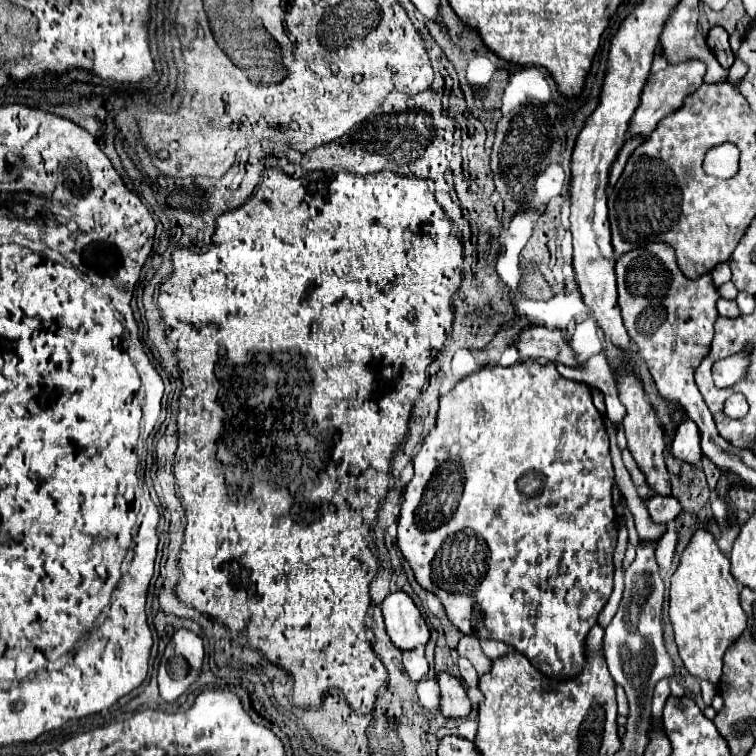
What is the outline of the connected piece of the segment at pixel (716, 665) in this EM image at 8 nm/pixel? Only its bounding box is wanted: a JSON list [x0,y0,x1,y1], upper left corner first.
[670,528,746,684]

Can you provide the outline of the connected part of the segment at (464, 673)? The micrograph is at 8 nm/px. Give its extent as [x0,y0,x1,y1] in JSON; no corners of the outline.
[458,658,478,686]

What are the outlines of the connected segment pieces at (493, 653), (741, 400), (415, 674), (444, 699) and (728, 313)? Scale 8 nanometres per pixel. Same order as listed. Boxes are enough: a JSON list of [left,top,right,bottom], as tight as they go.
[[480,640,512,660],[724,393,748,418],[402,648,428,682],[438,672,470,718],[716,298,740,318]]

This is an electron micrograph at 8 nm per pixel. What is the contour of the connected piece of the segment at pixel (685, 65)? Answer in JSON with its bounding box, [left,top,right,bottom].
[628,62,706,138]

